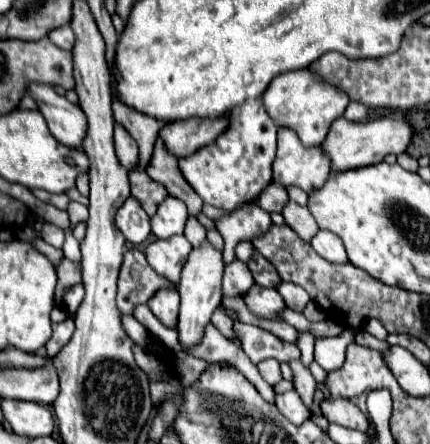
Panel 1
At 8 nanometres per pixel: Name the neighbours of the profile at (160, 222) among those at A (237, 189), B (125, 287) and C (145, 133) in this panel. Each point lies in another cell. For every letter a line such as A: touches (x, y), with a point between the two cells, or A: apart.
A: apart
B: apart
C: apart

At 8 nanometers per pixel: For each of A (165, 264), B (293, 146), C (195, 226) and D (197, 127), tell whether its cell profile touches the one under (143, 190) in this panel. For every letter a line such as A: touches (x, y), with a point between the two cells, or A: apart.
A: apart
B: apart
C: apart
D: apart

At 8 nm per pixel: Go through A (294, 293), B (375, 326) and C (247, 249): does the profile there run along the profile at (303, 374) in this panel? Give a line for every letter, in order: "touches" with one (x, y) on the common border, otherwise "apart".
A: apart
B: apart
C: apart

